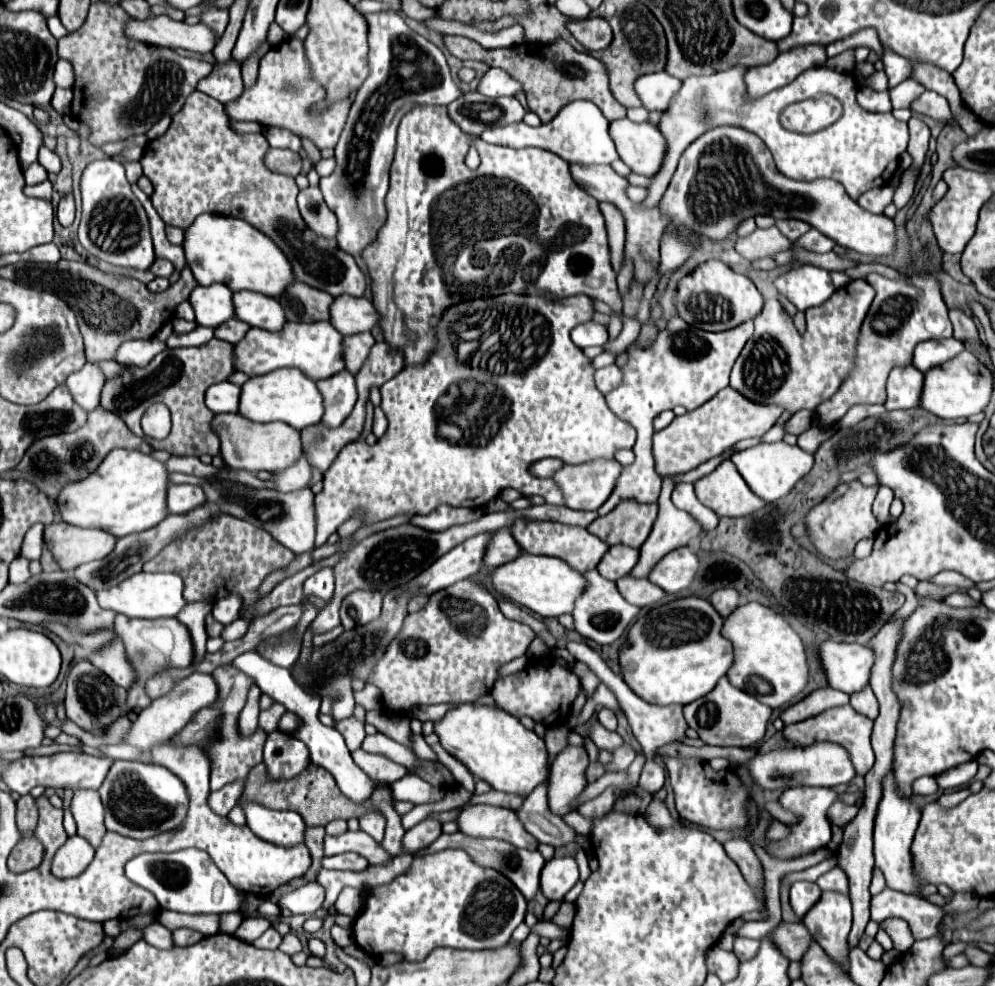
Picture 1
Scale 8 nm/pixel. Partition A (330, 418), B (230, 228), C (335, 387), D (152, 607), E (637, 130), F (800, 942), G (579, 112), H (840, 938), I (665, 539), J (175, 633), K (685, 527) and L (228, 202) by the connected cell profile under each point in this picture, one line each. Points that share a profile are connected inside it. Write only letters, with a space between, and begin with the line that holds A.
A C
B
D
E
F
G
H
I K
J
L

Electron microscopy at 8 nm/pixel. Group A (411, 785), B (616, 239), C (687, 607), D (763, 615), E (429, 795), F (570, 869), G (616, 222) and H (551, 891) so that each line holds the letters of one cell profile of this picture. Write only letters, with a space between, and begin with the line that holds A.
A E
B G
C
D
F H

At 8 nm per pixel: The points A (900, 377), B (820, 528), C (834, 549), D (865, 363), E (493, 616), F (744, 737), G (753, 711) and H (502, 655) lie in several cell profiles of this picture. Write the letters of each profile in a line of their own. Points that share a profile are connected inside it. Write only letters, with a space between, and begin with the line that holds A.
A
B C
D
E H
F G

